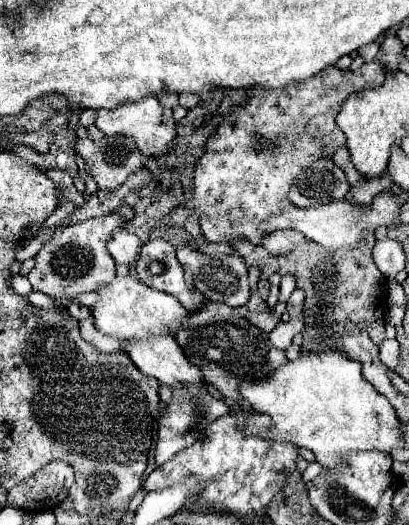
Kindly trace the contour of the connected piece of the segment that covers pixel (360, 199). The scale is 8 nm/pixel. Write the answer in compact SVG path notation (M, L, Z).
M383 175L377 179L367 179L367 181L353 185L351 191L347 193L347 199L353 201L355 205L369 205L377 193L387 191L391 185L393 185L393 181L389 175Z

